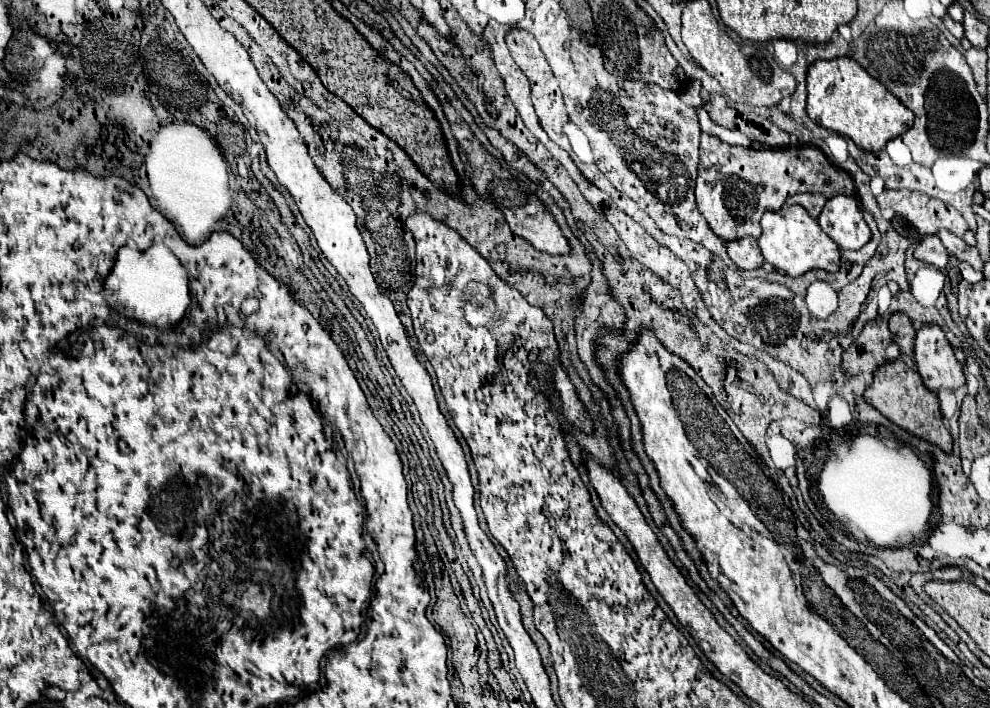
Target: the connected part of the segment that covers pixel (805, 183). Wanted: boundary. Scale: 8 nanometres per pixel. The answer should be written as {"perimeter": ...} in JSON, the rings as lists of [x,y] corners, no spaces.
{"perimeter":[[[701,135],[701,165],[695,187],[697,207],[707,219],[711,231],[723,241],[743,237],[757,239],[763,213],[777,211],[785,199],[797,193],[821,193],[831,199],[835,195],[855,195],[853,179],[847,171],[831,163],[825,153],[811,145],[787,149],[745,149],[723,143],[719,137]]]}

